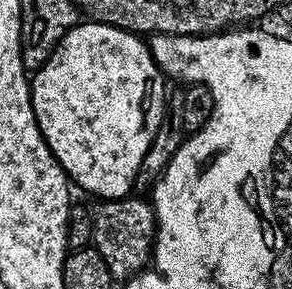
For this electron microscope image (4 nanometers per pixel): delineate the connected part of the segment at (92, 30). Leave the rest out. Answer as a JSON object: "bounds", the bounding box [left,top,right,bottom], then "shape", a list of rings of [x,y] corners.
{"bounds":[29,19,168,199],"shape":[[[86,19],[77,25],[73,25],[67,31],[64,39],[60,39],[60,43],[52,51],[50,58],[29,78],[29,82],[32,111],[36,115],[36,123],[40,127],[42,138],[48,143],[52,155],[58,160],[58,164],[62,166],[62,170],[66,173],[67,178],[77,188],[79,185],[84,192],[95,193],[98,199],[125,198],[135,188],[134,176],[138,174],[140,159],[144,159],[144,151],[148,151],[148,143],[152,143],[152,135],[156,135],[156,127],[160,127],[162,111],[168,104],[168,92],[166,93],[165,85],[167,82],[164,80],[162,70],[158,68],[158,65],[152,59],[149,44],[139,34],[129,33],[111,25],[96,23]]]}

